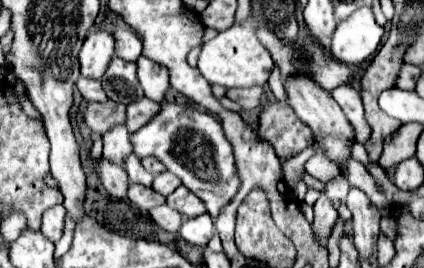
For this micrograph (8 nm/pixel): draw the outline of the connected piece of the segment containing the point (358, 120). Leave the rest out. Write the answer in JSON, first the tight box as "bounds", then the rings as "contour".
{"bounds":[332,86,370,144],"contour":[[[340,86],[332,92],[332,96],[340,104],[340,108],[346,114],[346,118],[350,120],[350,124],[354,126],[356,140],[360,144],[366,144],[370,138],[370,126],[364,118],[364,108],[362,108],[362,100],[360,100],[358,90],[354,90],[350,86]]]}

